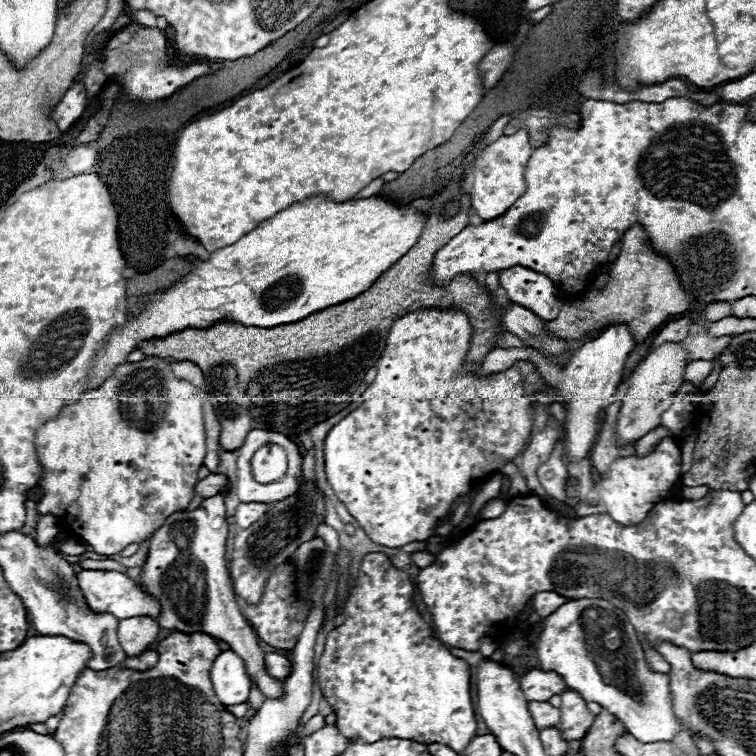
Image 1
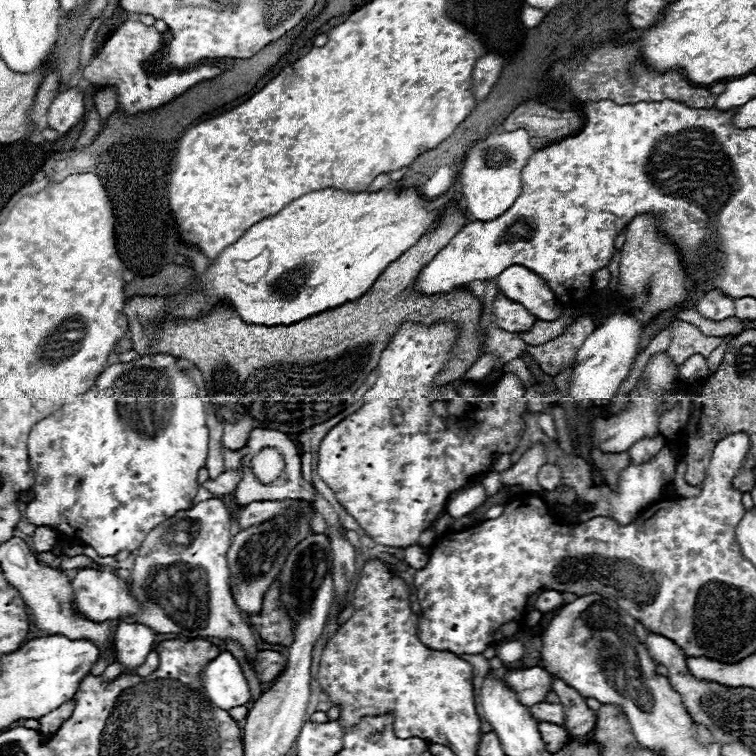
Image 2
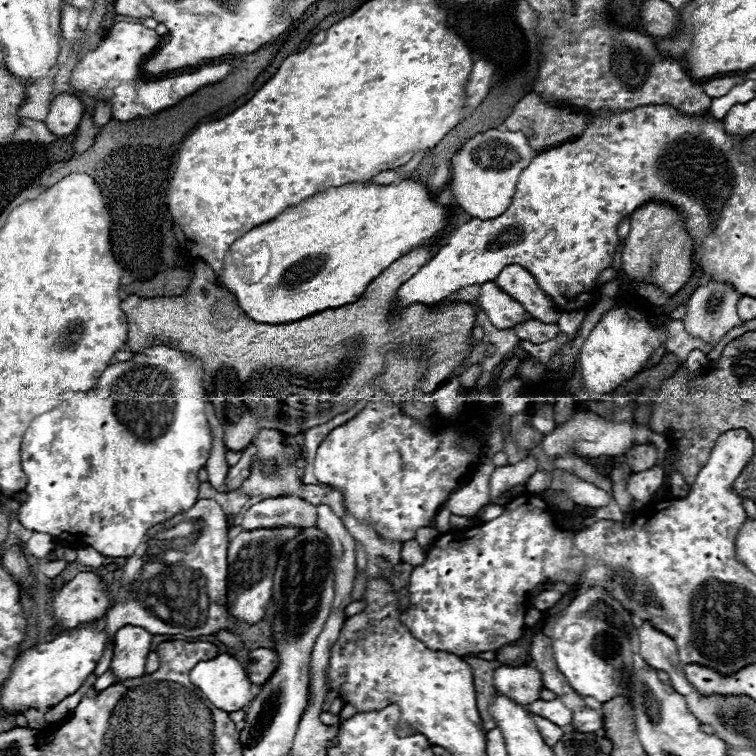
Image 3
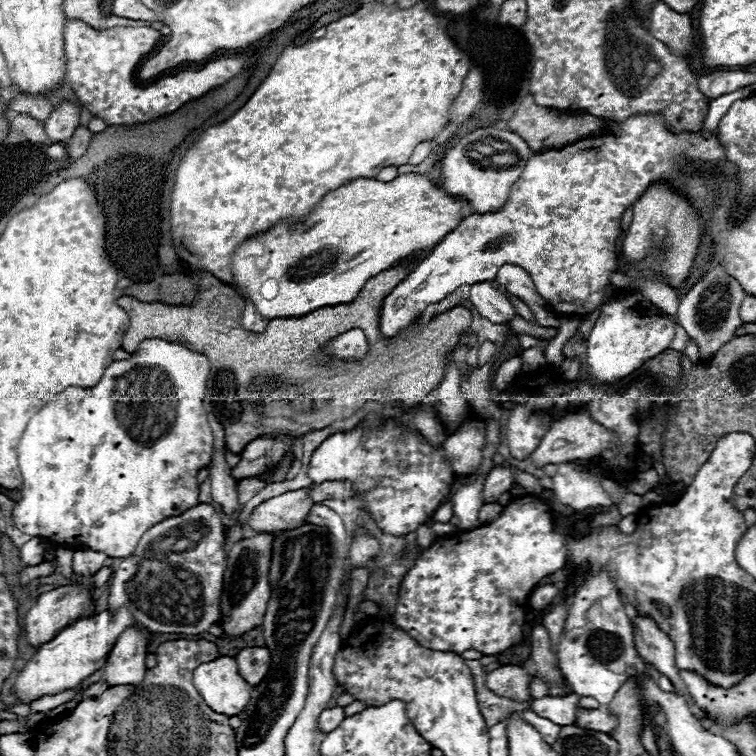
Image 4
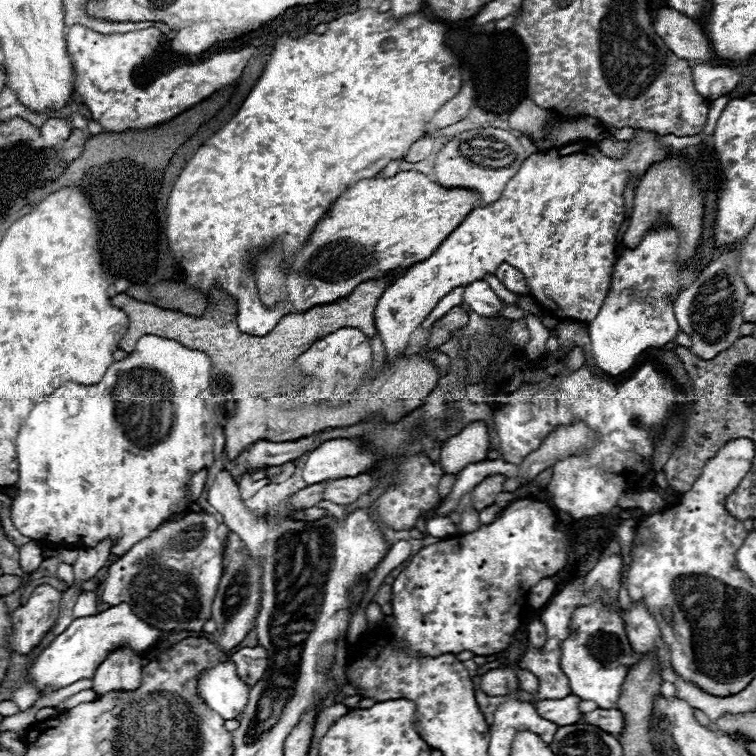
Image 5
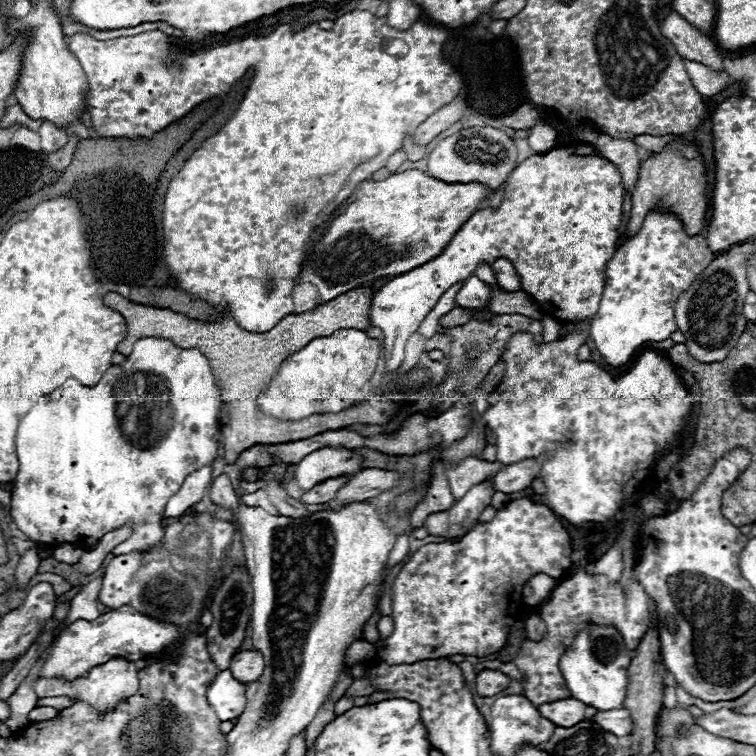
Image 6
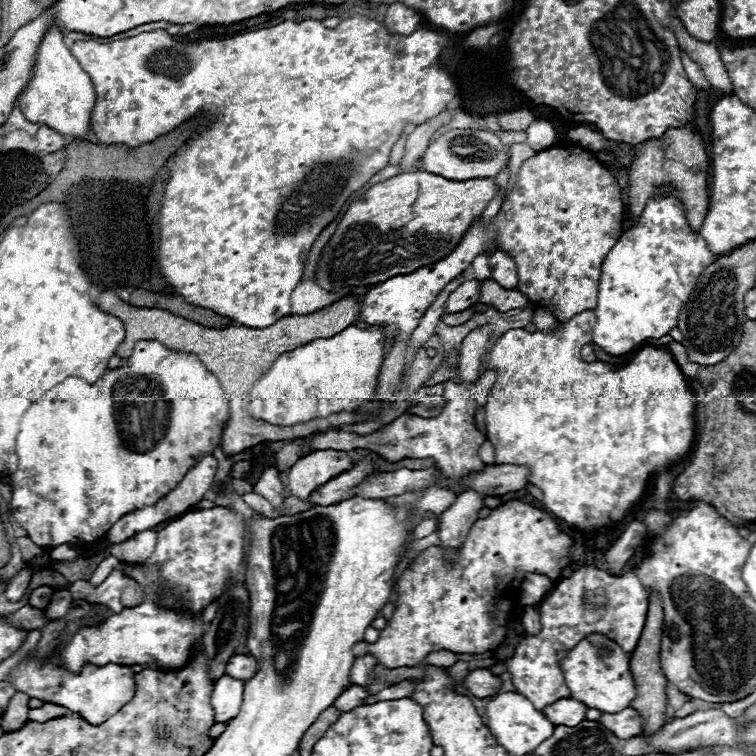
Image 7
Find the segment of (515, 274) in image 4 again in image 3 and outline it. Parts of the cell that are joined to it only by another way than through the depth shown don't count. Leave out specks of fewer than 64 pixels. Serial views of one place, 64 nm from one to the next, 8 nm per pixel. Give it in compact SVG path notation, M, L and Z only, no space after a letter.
M518 264L504 266L494 284L512 296L516 302L520 302L528 314L532 314L534 320L546 322L546 324L558 324L558 318L562 312L556 310L554 302L540 290L534 276L524 270Z

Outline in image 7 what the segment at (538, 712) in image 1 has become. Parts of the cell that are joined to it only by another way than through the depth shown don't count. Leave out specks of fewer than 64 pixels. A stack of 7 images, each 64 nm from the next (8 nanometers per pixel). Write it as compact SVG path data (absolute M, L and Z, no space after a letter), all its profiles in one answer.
M574 698L556 700L554 704L550 704L542 710L542 714L546 714L546 718L550 718L550 722L554 722L554 726L560 726L560 724L576 726L582 720L586 720L586 712L588 712L588 706Z

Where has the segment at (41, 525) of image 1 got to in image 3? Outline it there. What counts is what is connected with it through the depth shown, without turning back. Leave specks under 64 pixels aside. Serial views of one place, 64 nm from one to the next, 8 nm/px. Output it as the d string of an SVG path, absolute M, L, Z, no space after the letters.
M34 532L32 538L24 544L24 554L32 558L44 558L54 548L54 538L50 534Z

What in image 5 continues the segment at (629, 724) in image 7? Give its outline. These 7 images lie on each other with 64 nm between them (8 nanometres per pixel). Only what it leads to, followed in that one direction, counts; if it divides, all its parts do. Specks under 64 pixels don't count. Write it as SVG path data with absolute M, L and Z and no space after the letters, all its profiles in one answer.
M596 708L594 712L584 714L584 720L588 724L594 724L594 726L606 730L608 734L620 734L626 726L624 714L620 710L600 710L600 708Z

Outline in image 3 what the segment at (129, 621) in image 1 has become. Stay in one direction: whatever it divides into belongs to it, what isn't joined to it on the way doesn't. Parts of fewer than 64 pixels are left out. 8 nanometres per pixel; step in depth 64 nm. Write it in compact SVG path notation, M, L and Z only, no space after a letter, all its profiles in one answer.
M126 624L116 632L114 656L110 664L110 672L114 674L116 682L144 676L144 664L150 652L150 642L152 634L140 626Z

